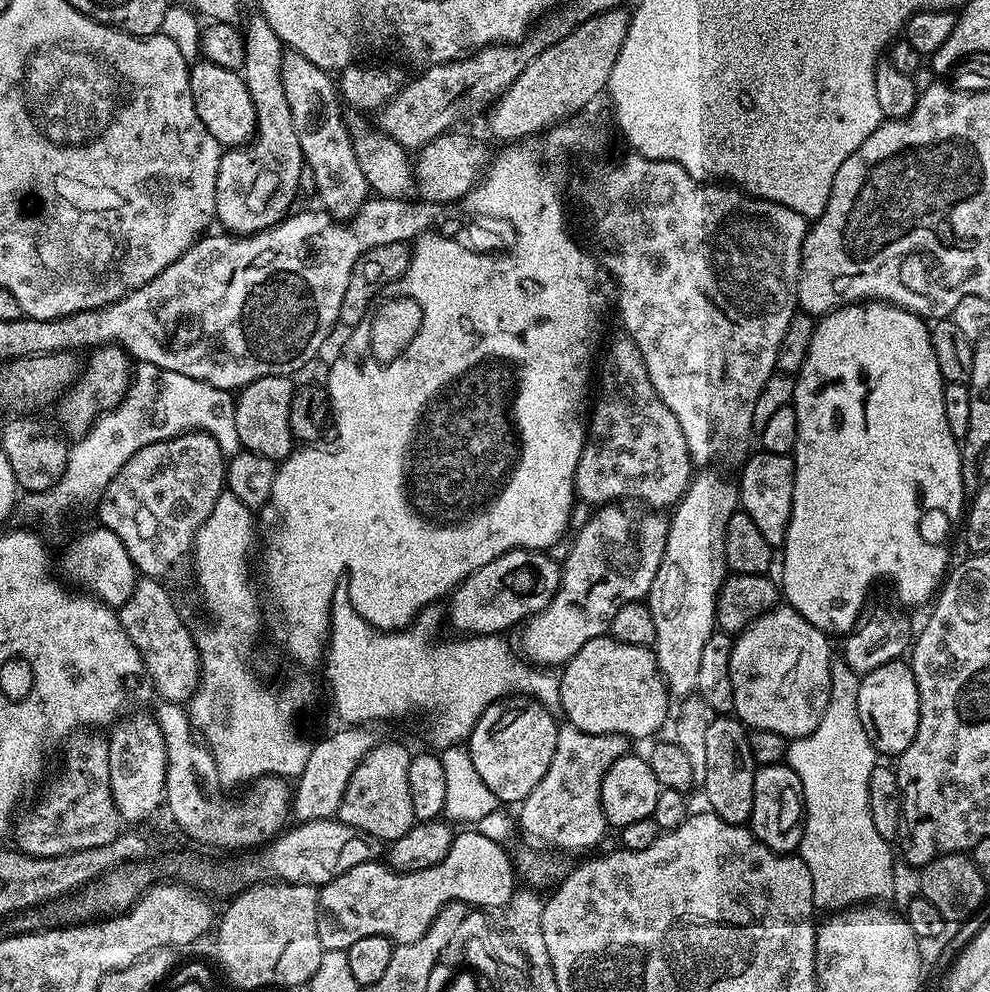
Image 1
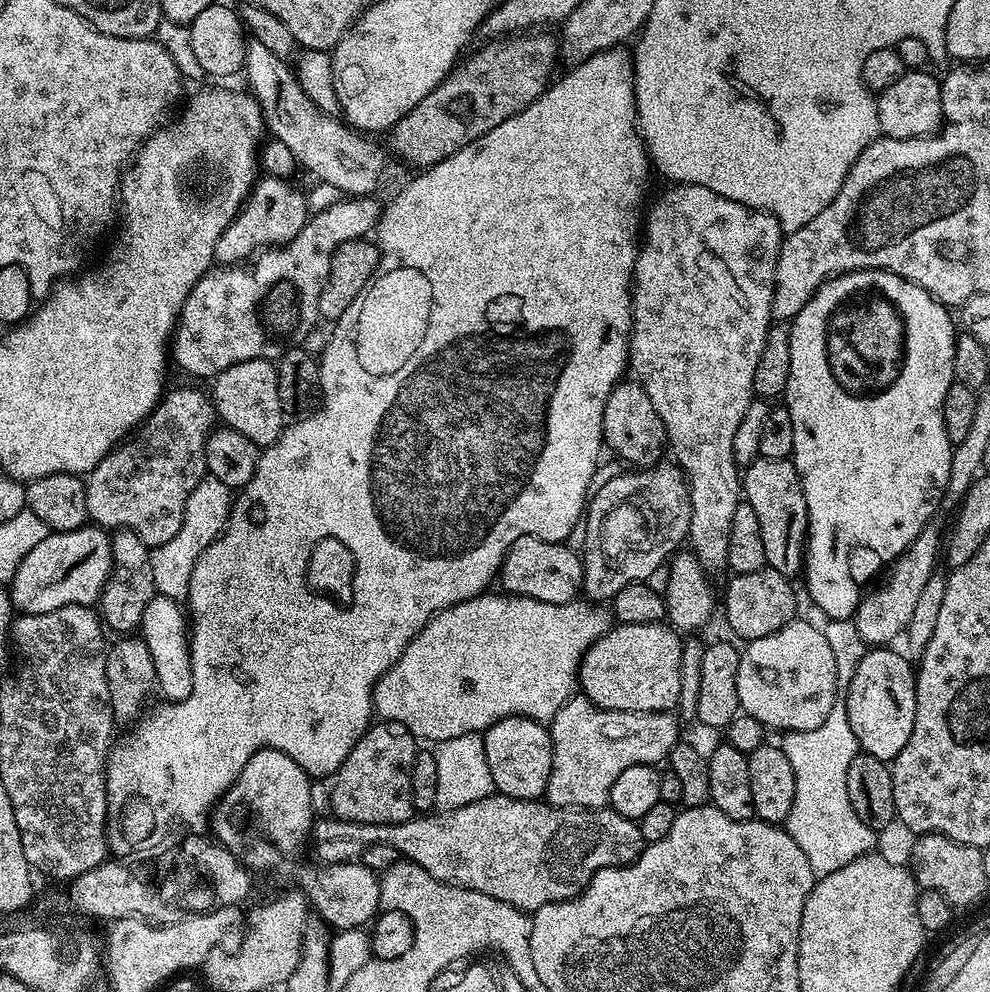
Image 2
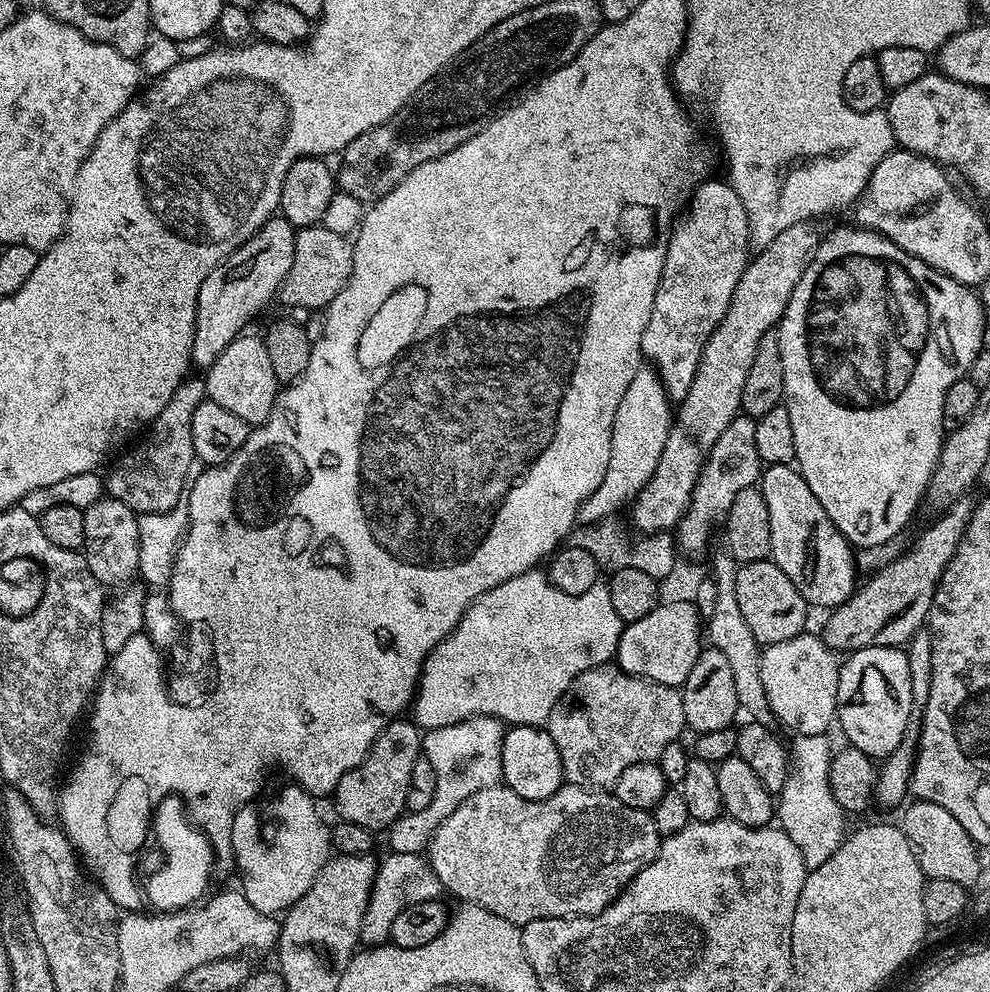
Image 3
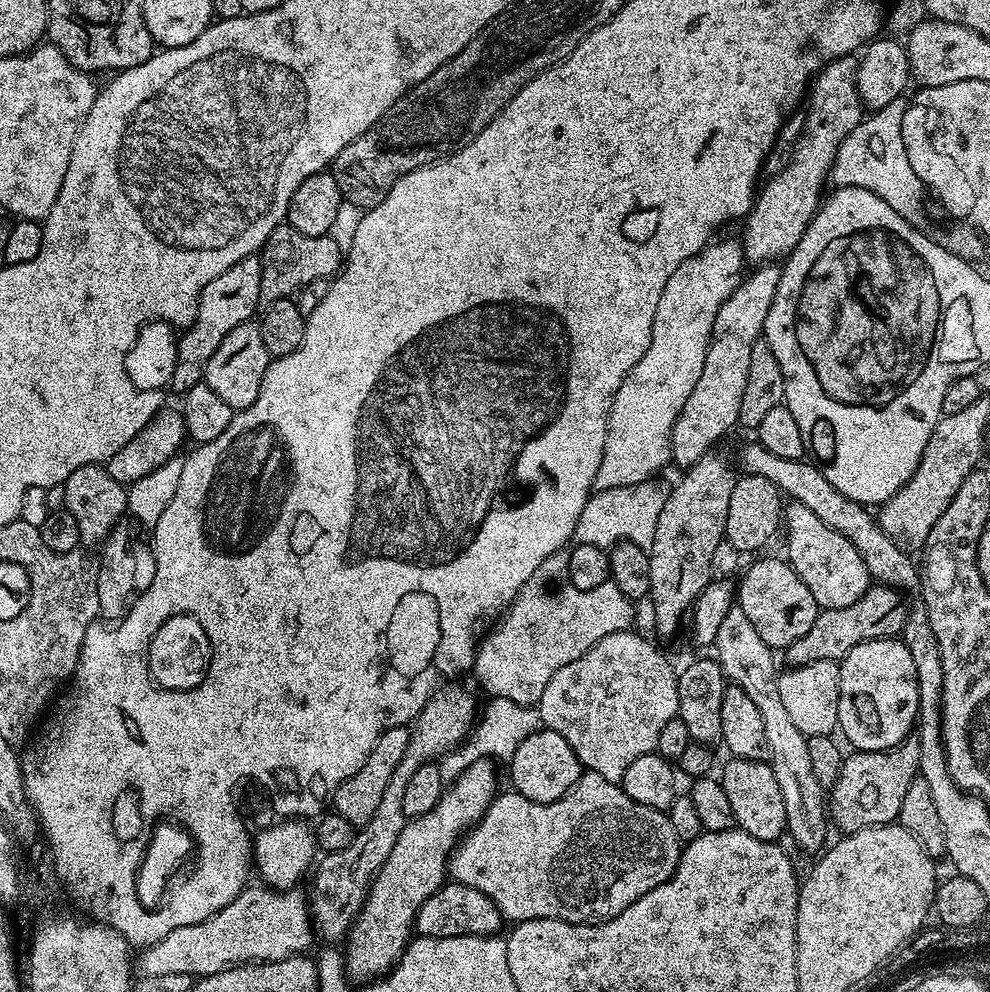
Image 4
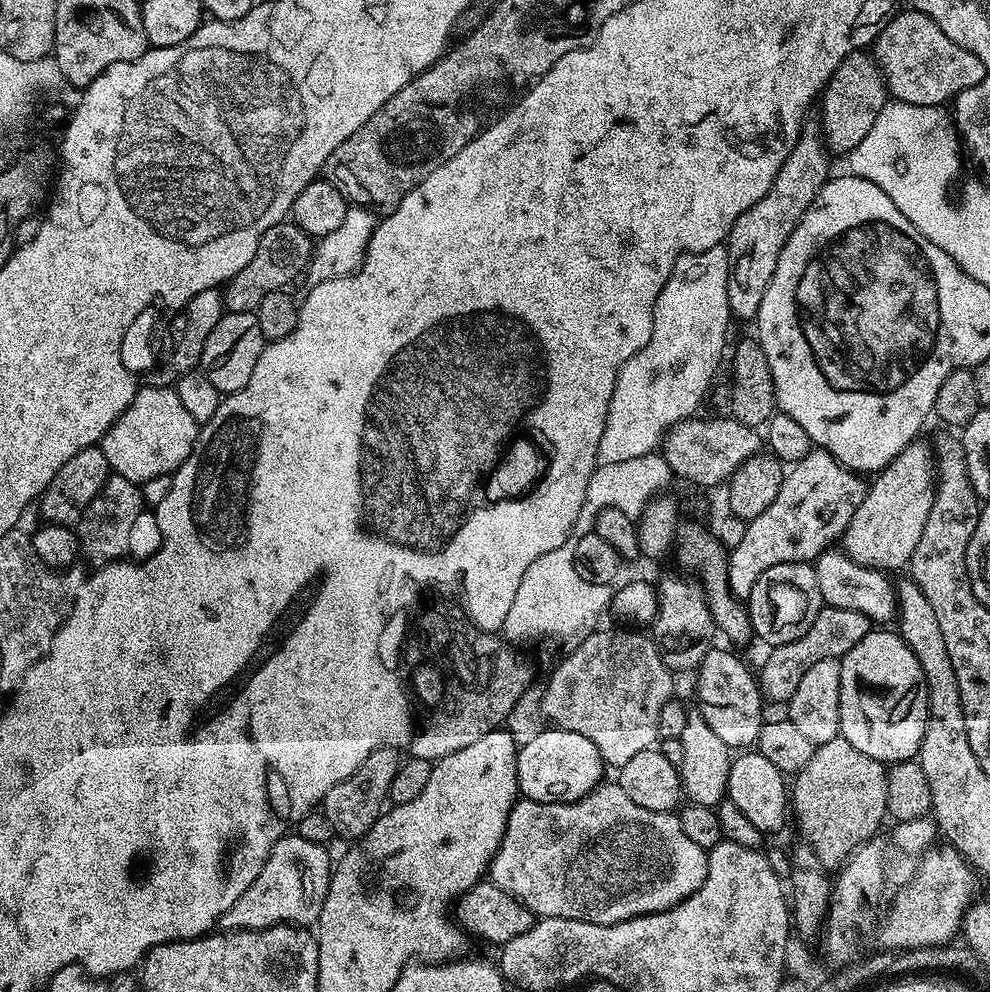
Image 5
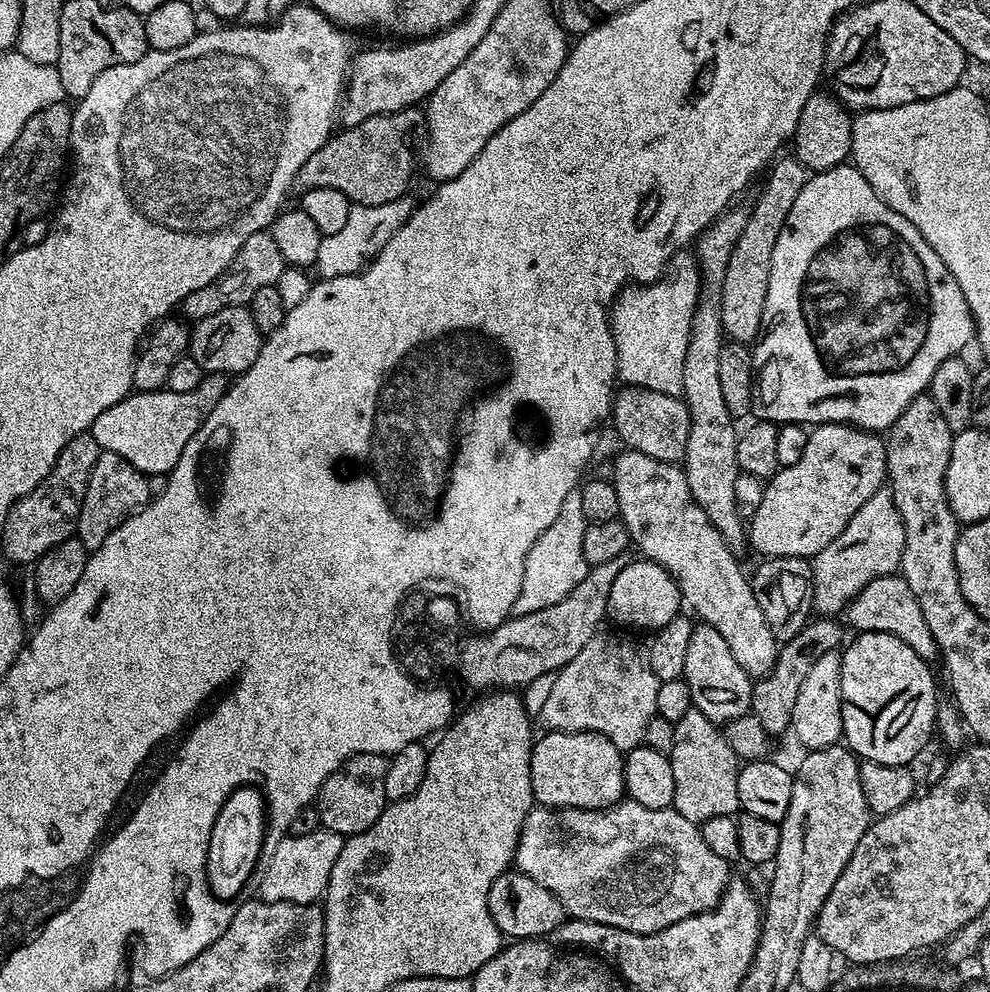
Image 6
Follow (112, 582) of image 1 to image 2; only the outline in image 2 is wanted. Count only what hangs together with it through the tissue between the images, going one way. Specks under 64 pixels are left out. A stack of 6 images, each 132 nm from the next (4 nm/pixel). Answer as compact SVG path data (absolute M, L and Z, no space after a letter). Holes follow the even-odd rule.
M85 526L73 532L49 531L46 538L30 550L17 566L17 572L10 581L12 607L17 613L25 616L50 614L67 604L95 605L112 572L112 537L99 526Z

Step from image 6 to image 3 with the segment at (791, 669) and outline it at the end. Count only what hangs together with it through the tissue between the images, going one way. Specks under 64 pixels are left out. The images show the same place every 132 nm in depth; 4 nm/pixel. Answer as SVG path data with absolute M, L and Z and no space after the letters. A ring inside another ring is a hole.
M961 498L952 503L947 509L913 544L909 552L889 562L885 568L880 568L868 581L861 583L853 592L852 597L842 602L838 607L827 613L828 621L824 624L822 639L827 648L837 654L851 654L863 648L899 648L907 645L912 635L925 627L928 611L934 602L934 594L950 558L958 550L958 546L964 537L966 526L970 522L970 514L974 507L973 501Z

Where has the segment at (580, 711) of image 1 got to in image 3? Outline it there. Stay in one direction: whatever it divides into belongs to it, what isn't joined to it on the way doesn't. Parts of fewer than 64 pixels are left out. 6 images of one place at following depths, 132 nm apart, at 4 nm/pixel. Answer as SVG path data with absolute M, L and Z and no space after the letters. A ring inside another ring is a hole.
M691 599L672 600L669 604L657 604L646 618L625 624L614 660L622 671L631 676L642 676L662 686L680 688L686 678L690 678L690 670L694 670L694 662L698 662L701 647L702 619L699 610Z

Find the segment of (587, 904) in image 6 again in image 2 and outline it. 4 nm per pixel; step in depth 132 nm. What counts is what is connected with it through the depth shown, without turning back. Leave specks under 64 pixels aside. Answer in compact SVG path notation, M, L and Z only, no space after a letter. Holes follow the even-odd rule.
M491 794L480 801L439 814L416 814L401 824L359 824L335 818L317 819L310 833L310 848L321 864L350 863L363 857L364 849L375 844L389 844L401 857L414 861L426 874L438 882L466 890L478 890L506 902L520 912L529 914L547 904L572 900L603 868L630 864L646 845L639 823L622 814L603 808L555 808L538 800L515 800L509 796Z

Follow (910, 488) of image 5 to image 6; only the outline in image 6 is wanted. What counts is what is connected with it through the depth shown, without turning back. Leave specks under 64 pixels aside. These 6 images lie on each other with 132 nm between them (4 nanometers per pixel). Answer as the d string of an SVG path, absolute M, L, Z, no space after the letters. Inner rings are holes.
M881 486L846 522L846 530L826 546L817 556L811 557L812 607L821 617L832 618L843 613L848 604L874 578L891 576L900 567L904 549L902 518L892 501L891 491Z

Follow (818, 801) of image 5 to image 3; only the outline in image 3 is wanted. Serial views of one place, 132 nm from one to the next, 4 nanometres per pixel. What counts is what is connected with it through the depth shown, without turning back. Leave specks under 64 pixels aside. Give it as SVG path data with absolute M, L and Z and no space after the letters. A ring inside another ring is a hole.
M921 630L912 635L906 645L908 665L910 666L910 694L912 695L912 709L910 718L906 722L907 734L902 742L888 756L883 757L876 774L875 803L884 808L892 808L895 804L905 803L912 783L912 765L916 762L916 745L920 739L920 727L924 717L926 698L930 698L930 678L932 677L932 634L927 630Z

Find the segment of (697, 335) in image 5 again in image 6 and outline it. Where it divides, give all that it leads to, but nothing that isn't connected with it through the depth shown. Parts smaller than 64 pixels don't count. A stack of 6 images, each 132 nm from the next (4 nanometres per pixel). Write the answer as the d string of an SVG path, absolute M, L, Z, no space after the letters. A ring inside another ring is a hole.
M691 251L677 252L672 258L669 278L654 284L628 286L612 302L610 323L616 347L616 371L625 385L662 394L682 393L682 362L690 342L690 326L700 297L700 266Z

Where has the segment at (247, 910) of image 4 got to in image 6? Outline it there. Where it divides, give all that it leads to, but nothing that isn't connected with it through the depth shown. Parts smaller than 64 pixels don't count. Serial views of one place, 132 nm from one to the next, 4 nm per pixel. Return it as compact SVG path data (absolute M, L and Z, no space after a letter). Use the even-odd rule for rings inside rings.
M321 830L301 836L287 835L267 853L264 873L258 881L259 899L266 902L294 902L295 904L316 904L323 897L330 882L330 870L342 854L345 837L337 832Z

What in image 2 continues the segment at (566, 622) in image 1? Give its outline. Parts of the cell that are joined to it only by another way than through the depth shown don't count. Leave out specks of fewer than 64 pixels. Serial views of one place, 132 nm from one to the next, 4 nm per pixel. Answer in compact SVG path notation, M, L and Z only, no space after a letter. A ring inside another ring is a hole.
M657 462L650 468L624 470L621 476L612 476L600 489L591 493L586 504L586 542L582 549L584 562L583 595L592 602L608 602L631 584L651 581L656 571L687 541L692 521L692 503L688 479L675 462Z

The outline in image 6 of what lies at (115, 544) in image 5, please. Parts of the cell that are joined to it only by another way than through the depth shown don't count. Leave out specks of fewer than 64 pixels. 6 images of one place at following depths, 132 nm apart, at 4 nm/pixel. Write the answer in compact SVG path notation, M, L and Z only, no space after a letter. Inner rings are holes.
M101 452L98 462L94 462L94 470L90 474L90 482L86 486L84 501L76 519L75 539L81 540L89 550L100 548L102 542L106 542L106 534L110 534L110 530L127 520L132 513L139 512L149 500L148 477L134 470L126 458Z

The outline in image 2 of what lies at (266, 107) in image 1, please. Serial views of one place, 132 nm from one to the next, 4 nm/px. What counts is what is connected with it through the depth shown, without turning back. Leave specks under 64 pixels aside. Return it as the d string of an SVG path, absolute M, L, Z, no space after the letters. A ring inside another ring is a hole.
M265 175L252 185L252 191L239 213L230 226L226 226L222 238L218 238L215 259L220 262L244 262L257 250L289 244L308 225L309 219L307 195L299 192L287 179Z

